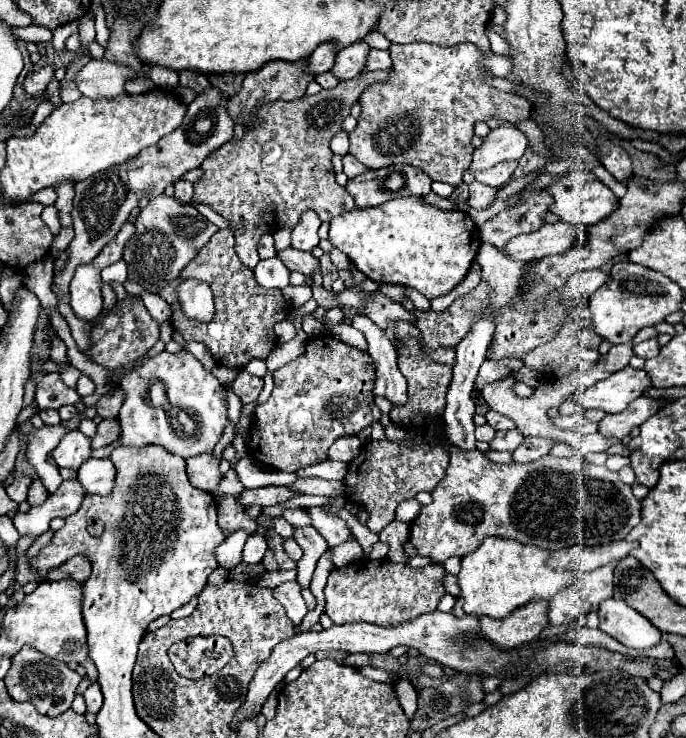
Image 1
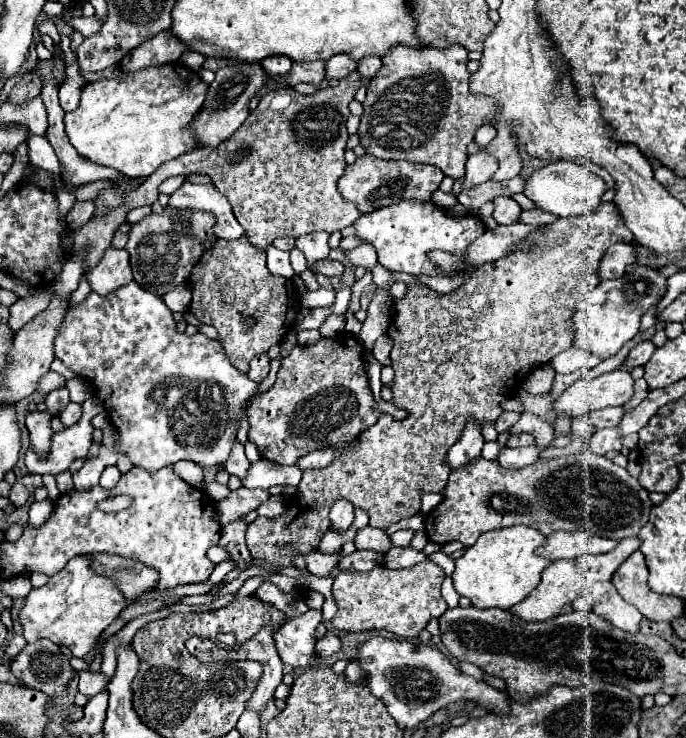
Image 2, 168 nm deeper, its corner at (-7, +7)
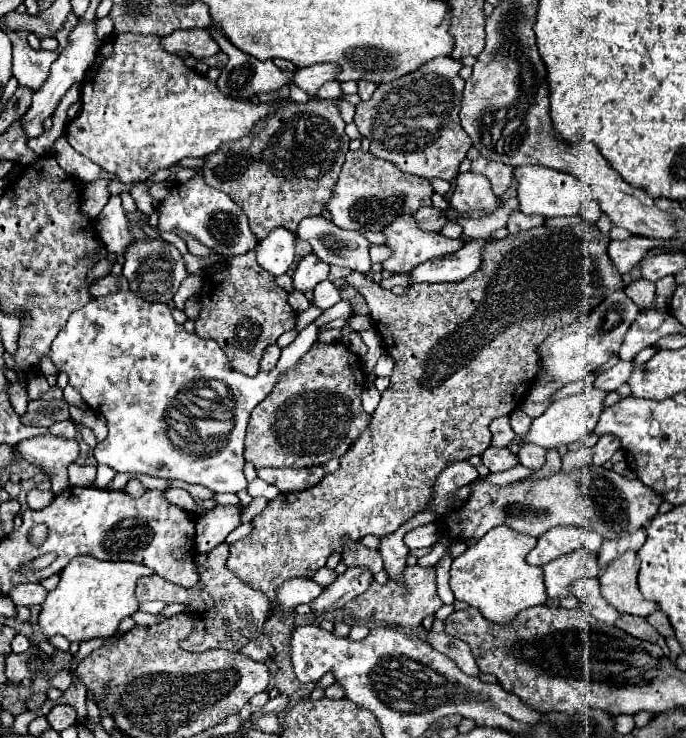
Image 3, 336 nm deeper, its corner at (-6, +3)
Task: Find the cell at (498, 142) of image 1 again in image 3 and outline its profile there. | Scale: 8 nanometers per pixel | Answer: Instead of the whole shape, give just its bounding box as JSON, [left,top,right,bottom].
[449,172,499,218]

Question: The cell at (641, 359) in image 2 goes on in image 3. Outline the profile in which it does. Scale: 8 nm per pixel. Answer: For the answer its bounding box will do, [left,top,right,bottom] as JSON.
[595,360,633,392]

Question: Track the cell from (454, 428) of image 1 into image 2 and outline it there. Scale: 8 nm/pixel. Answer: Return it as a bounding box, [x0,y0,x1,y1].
[448,418,484,468]

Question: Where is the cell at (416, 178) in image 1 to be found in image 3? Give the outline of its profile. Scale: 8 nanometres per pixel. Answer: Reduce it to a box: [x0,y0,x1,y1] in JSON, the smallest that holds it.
[327,152,433,232]

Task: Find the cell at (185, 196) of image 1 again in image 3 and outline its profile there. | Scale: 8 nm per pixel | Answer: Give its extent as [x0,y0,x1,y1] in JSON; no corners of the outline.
[157,172,257,256]

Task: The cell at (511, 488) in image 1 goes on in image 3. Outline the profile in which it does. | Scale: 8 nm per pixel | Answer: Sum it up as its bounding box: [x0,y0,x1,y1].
[437,466,663,540]

